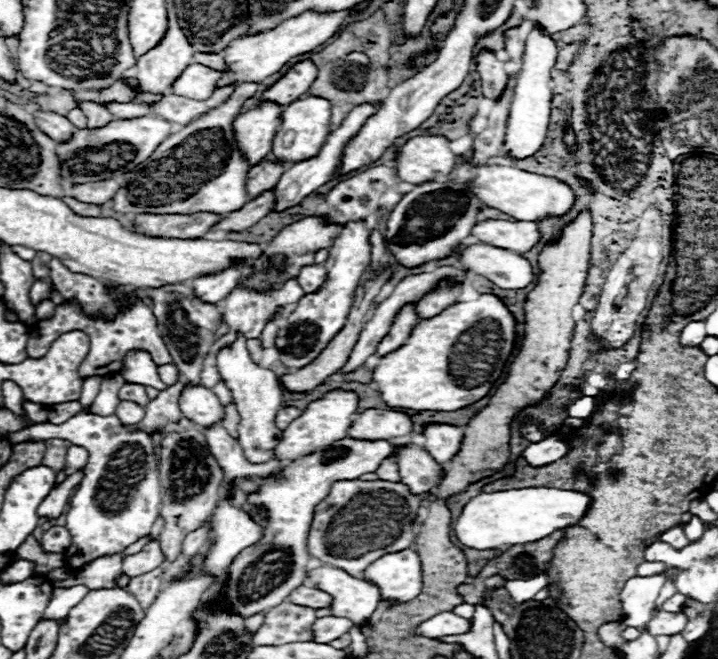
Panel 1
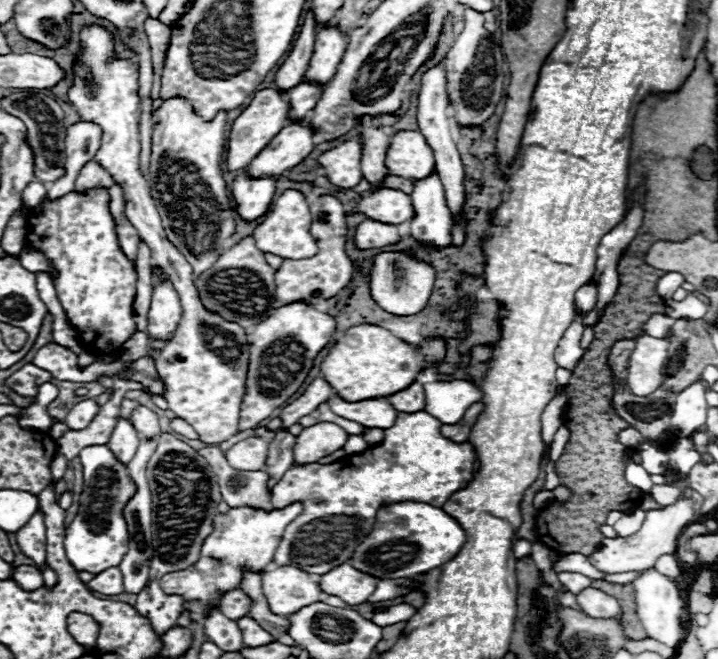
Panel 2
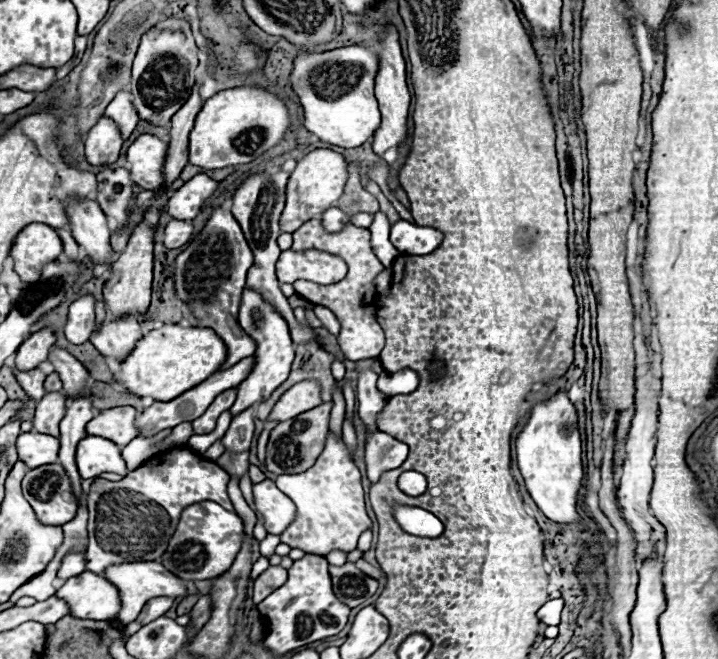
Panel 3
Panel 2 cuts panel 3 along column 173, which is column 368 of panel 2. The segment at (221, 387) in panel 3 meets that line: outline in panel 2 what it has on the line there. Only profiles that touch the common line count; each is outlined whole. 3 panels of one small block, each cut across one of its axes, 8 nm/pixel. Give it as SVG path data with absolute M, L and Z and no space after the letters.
M386 398L362 400L362 402L336 400L336 402L330 402L330 408L342 418L354 420L366 428L380 428L380 430L392 428L398 416L398 412L392 408L392 404Z

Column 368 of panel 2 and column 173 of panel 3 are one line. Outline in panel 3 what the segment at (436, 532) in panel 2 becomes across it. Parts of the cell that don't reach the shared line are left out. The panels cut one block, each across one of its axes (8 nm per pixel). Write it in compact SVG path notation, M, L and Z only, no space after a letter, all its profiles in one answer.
M210 500L196 502L186 506L180 514L180 522L168 542L166 552L160 556L160 564L182 580L210 580L232 566L240 550L240 538L242 520L234 512L228 512Z

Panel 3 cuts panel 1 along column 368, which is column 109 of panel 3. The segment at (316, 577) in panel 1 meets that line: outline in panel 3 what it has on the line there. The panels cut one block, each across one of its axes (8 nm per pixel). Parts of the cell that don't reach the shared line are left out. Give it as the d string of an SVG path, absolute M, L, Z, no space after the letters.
M94 572L72 576L56 596L66 600L70 616L80 620L110 620L118 616L120 596L116 586Z

